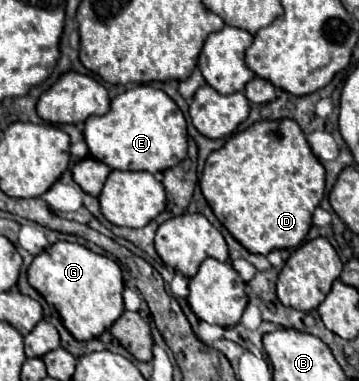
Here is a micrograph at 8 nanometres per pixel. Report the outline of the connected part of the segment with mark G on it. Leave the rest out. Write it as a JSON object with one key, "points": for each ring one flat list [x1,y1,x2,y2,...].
{"points":[[55,242,37,254,27,268,29,284,55,306,63,326,77,340,99,338,123,314,123,274,115,260,95,254,75,242]]}

